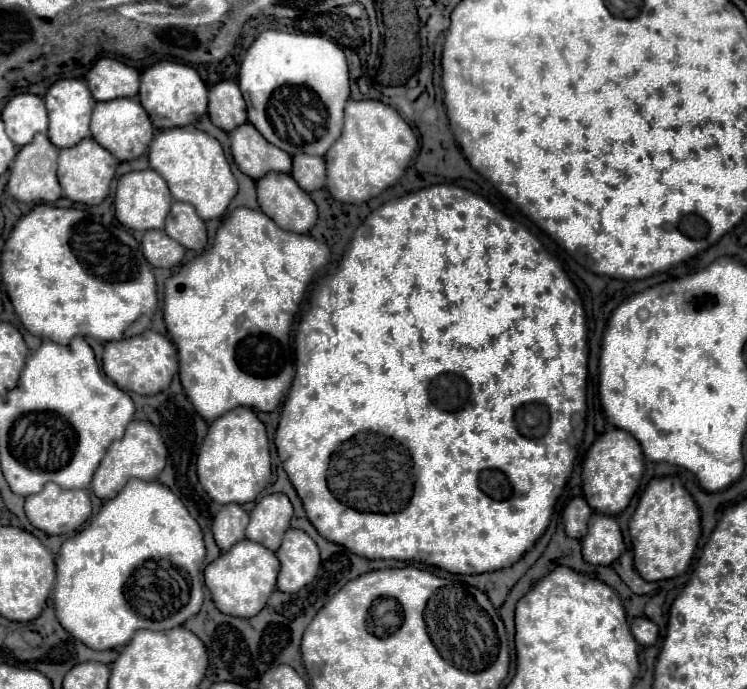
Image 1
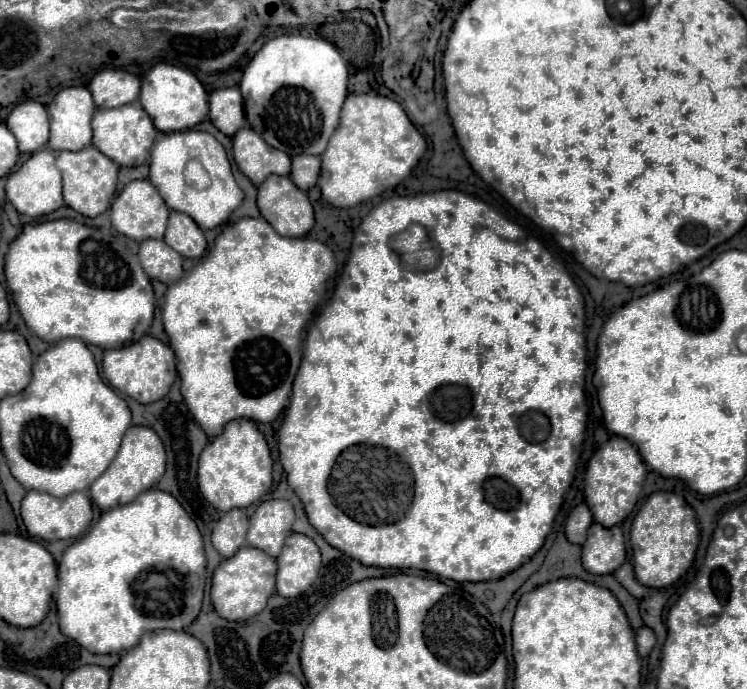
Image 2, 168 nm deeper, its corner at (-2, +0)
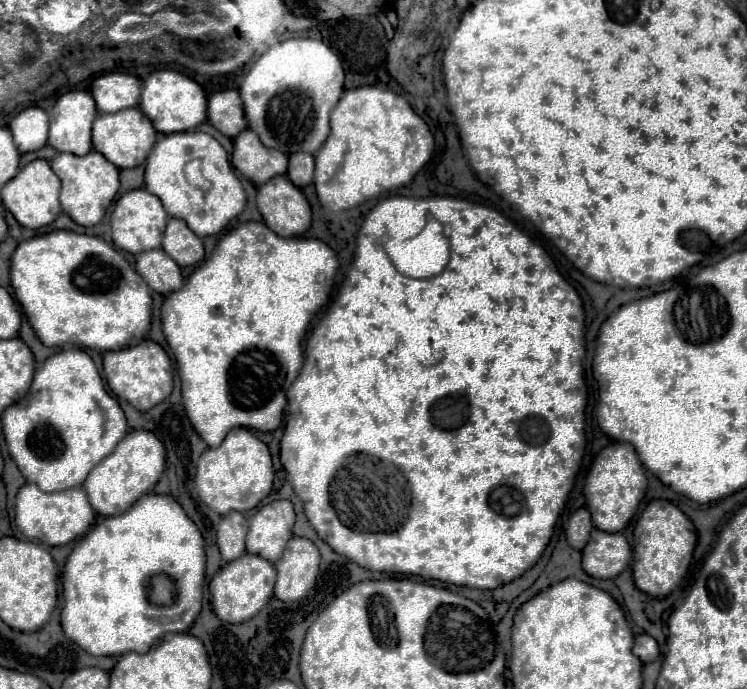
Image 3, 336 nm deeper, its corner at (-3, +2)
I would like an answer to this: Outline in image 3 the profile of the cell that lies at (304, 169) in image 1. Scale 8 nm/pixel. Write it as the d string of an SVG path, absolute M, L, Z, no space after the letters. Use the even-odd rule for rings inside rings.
M292 153L286 175L296 187L310 185L312 179L314 179L314 155L310 155L310 153Z

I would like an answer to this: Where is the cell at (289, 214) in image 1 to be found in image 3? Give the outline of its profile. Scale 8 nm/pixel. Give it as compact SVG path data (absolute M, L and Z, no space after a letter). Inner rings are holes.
M286 175L274 177L258 189L258 211L280 237L298 237L310 227L310 205Z

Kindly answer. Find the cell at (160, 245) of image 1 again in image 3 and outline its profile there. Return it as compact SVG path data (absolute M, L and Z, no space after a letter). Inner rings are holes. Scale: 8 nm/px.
M162 249L140 253L136 257L136 273L160 295L168 295L184 285L180 267Z

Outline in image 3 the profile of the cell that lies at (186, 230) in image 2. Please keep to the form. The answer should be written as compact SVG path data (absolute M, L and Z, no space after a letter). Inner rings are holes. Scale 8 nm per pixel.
M170 219L164 231L162 249L180 265L198 265L204 259L204 245L198 235L194 235L182 219Z

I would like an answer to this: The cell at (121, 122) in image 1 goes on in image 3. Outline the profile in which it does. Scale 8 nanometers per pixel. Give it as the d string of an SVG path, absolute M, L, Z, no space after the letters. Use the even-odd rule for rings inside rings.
M124 109L120 113L98 113L96 121L92 125L92 145L98 153L102 153L108 161L112 161L118 169L126 167L138 167L146 161L152 145L156 141L156 131L152 127L152 121L138 109Z

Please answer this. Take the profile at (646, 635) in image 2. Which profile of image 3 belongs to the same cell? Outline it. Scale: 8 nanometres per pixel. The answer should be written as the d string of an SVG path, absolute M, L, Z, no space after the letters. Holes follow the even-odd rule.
M642 633L642 635L636 637L634 653L636 653L636 657L646 665L646 663L652 663L652 661L658 657L660 651L658 651L658 643L656 643L650 635Z

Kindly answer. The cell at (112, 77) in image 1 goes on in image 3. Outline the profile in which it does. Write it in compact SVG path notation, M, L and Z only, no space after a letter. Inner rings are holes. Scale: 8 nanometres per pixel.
M106 73L92 83L92 97L98 113L116 113L136 107L140 101L142 81L126 73Z

